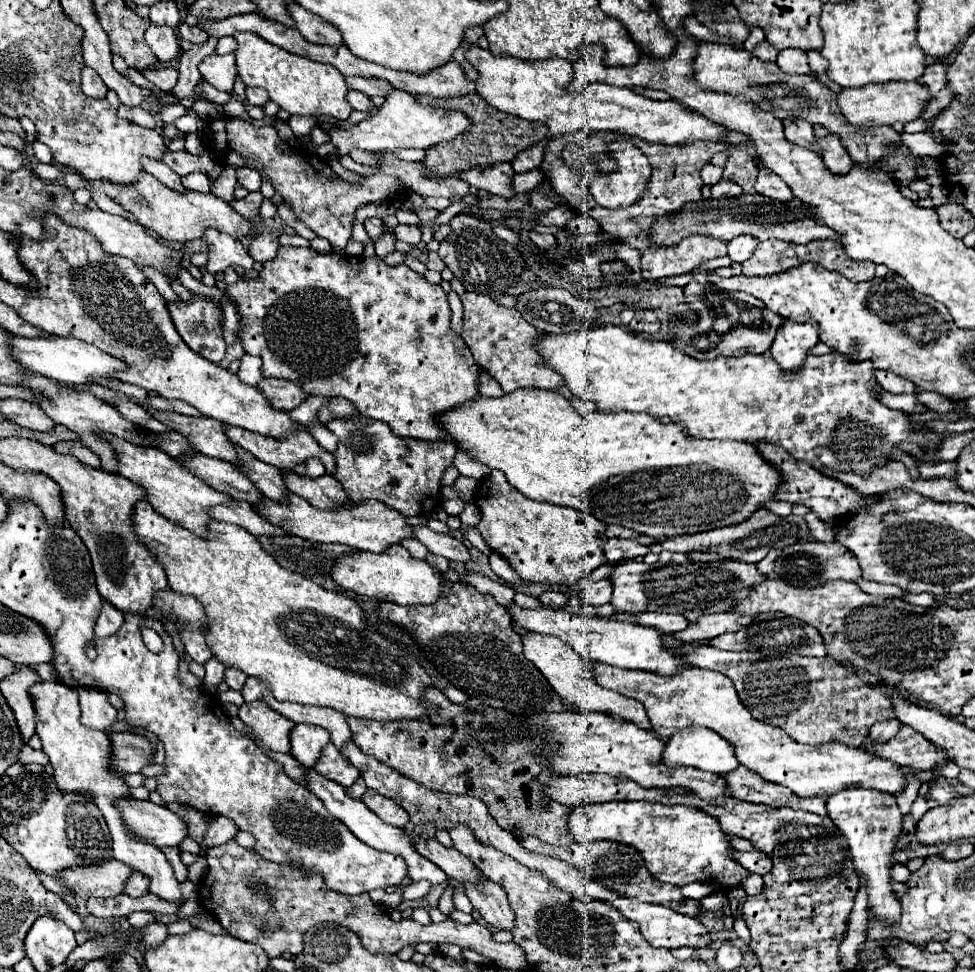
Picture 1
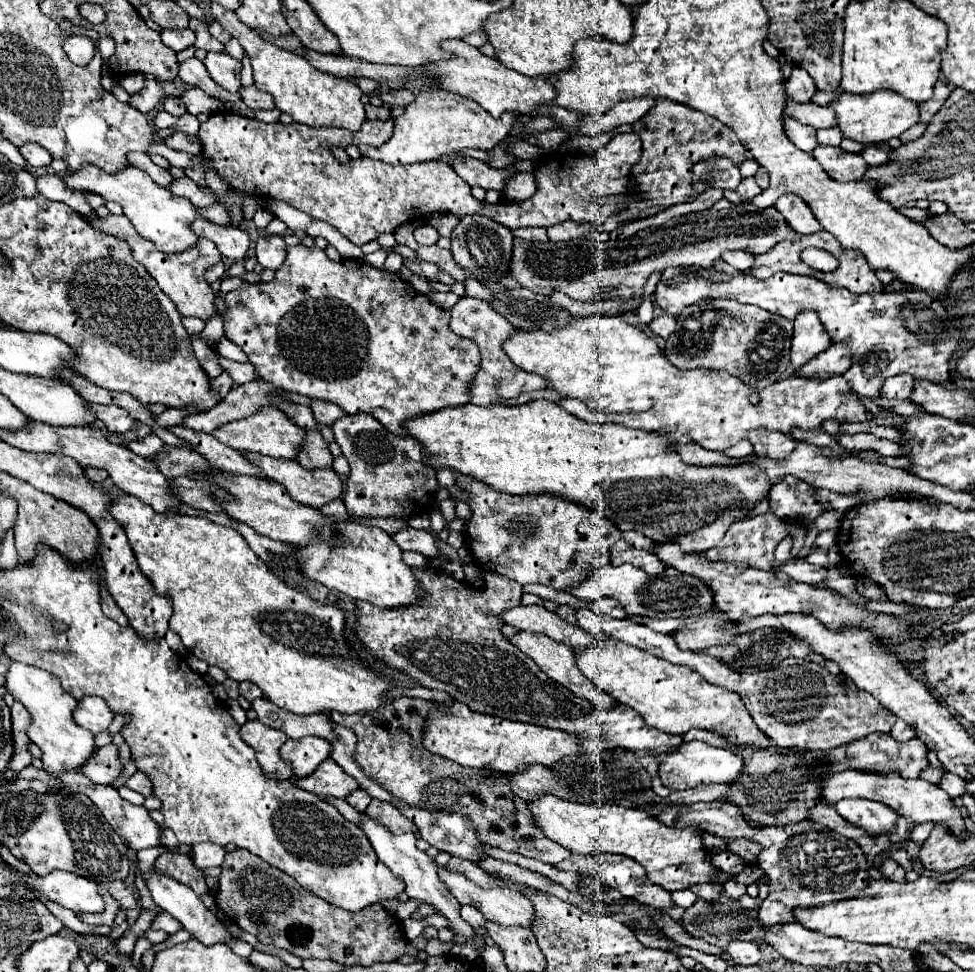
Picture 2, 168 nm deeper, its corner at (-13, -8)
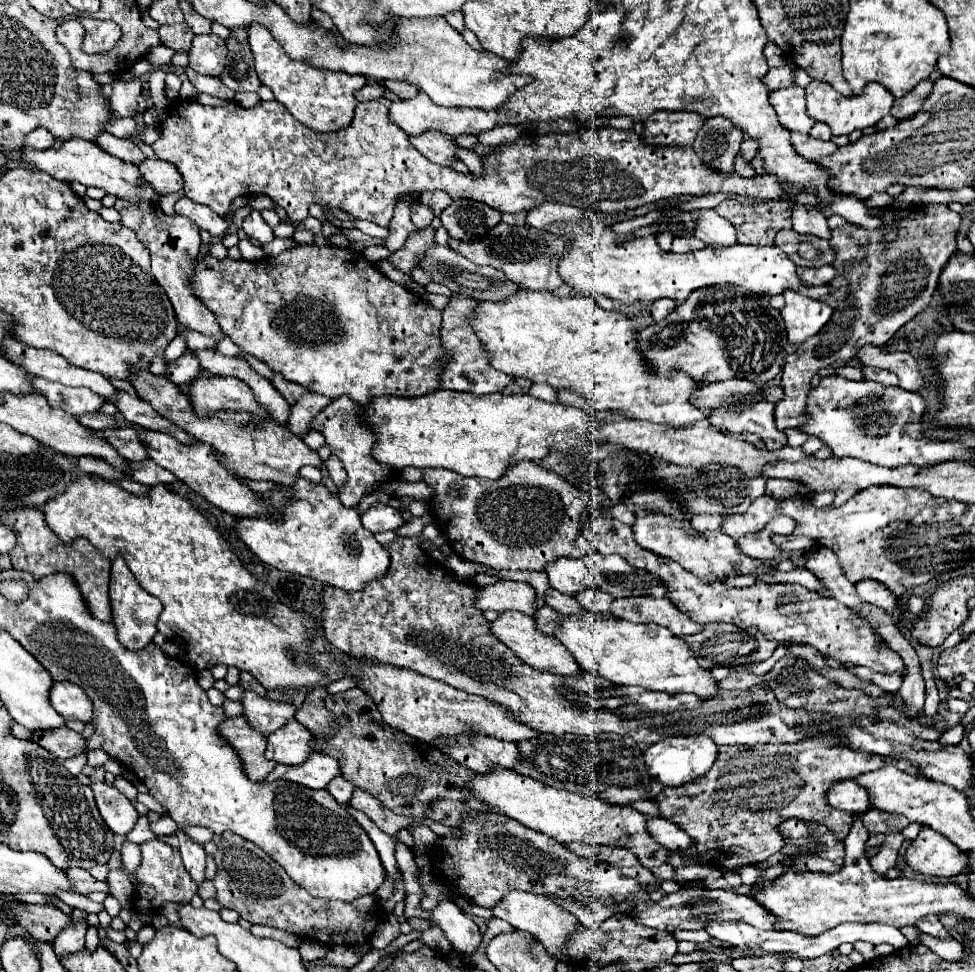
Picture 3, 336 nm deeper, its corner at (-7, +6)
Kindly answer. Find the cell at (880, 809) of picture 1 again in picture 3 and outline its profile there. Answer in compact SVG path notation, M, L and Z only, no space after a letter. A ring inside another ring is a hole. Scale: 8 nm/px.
M854 781L836 783L828 793L828 803L834 809L844 809L850 813L862 813L870 807L868 793L864 793L864 789L860 789L860 785Z

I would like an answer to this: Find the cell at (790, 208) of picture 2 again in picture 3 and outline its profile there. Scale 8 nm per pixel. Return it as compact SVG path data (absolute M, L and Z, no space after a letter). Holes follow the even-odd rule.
M794 205L792 207L792 223L798 233L810 233L828 239L830 229L826 223L826 215L812 205Z

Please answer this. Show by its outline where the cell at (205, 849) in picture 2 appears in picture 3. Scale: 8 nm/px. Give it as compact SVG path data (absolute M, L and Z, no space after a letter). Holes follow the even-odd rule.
M176 831L176 837L180 841L180 853L184 859L184 867L190 873L192 881L202 883L204 879L204 863L206 863L206 851L204 845L188 837L184 831Z

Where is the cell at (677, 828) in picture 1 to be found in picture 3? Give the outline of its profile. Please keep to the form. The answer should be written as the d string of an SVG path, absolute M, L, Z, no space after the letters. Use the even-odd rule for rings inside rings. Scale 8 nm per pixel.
M496 767L492 773L478 775L470 781L472 793L484 803L498 809L498 813L536 829L562 845L572 841L582 841L590 845L620 845L630 849L644 867L654 869L668 861L670 851L664 849L650 833L646 825L646 815L628 805L610 805L594 797L580 797L562 789L552 789L536 779L524 777L512 769Z

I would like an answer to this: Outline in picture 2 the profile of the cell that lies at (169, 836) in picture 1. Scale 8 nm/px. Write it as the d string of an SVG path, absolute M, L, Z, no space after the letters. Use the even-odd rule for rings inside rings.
M100 785L104 793L92 795L90 801L102 811L110 827L122 837L122 841L132 849L148 849L160 845L160 827L150 819L142 805L132 805L124 801L118 791L110 785Z

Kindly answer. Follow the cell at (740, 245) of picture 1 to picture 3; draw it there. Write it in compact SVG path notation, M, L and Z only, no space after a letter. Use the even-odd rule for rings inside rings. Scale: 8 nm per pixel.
M694 211L696 215L696 229L694 235L698 239L702 239L708 245L714 247L728 247L736 243L736 231L732 227L732 223L724 217L720 217L716 211Z

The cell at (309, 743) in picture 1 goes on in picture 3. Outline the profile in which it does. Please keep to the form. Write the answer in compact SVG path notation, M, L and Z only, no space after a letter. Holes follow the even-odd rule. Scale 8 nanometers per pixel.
M298 721L286 723L268 735L266 757L282 765L300 765L312 753L312 733Z

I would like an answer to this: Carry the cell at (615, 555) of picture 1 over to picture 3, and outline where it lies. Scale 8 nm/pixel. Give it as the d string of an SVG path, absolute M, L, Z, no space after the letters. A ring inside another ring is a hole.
M588 519L584 525L584 533L592 547L596 547L602 555L618 553L630 565L642 567L654 575L658 575L668 585L668 597L676 603L678 609L686 611L696 623L724 622L734 623L738 627L756 625L766 637L776 639L778 643L806 643L818 649L824 657L832 657L840 663L864 665L872 671L890 671L904 675L904 661L898 653L888 649L888 645L876 635L876 631L858 617L852 609L836 601L834 597L822 597L814 591L808 591L800 585L768 585L758 581L752 587L732 587L726 589L722 581L704 583L696 579L690 571L676 565L676 561L668 561L652 551L642 549L634 541L632 527L620 523L618 519Z

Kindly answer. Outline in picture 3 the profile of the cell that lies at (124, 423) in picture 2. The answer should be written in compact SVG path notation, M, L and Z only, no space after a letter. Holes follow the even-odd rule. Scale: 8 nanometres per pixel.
M34 377L32 383L34 383L34 391L44 395L50 405L62 407L66 413L72 413L76 417L86 413L98 413L100 407L106 403L106 399L92 393L92 389L66 387L60 383L44 381L42 377Z

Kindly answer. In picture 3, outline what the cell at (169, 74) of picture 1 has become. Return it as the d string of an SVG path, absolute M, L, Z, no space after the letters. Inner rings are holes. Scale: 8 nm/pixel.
M140 77L132 81L116 79L110 85L102 85L104 97L110 101L110 109L116 117L136 117L138 115L138 97L142 95Z

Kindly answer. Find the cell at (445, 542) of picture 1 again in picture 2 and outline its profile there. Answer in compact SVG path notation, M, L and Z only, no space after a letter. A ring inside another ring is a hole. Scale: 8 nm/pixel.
M400 529L398 533L392 535L394 543L402 549L402 551L418 551L426 557L444 557L436 545L436 539L432 533L428 531L420 531L420 529Z

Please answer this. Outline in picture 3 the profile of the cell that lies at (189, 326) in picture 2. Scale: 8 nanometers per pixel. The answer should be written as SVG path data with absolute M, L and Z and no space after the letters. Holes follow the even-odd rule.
M179 325L178 331L179 333L177 336L171 341L164 351L164 358L168 363L176 360L187 349L185 333L190 331L190 329L188 329L188 327L184 327L184 325Z

